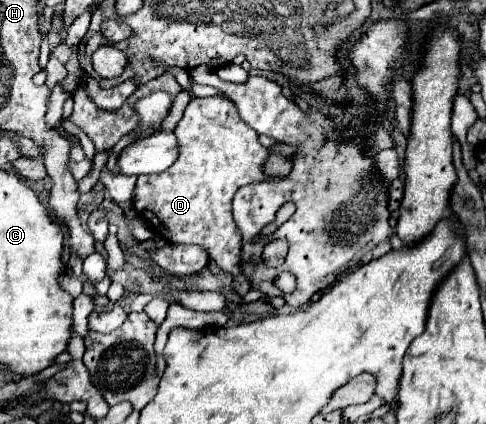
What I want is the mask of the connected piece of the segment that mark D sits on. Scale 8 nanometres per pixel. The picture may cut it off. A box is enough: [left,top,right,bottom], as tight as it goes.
[135,96,271,276]

